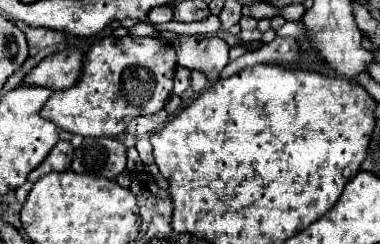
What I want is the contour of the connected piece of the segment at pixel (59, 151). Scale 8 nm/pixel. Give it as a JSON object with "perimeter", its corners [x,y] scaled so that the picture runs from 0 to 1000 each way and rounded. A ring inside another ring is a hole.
{"perimeter":[[[153,578],[142,594],[142,611],[132,619],[132,635],[74,717],[74,742],[95,750],[105,725],[116,725],[121,709],[137,709],[137,701],[174,701],[184,693],[184,660],[189,660],[189,635],[195,635],[195,602],[184,578]]]}

